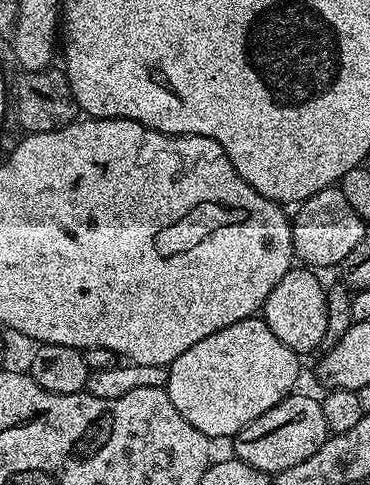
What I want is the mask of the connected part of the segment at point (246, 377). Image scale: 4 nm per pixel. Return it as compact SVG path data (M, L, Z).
M262 317L246 318L213 332L213 336L205 336L205 340L197 340L193 348L181 352L167 370L165 389L173 408L197 432L212 440L231 440L241 428L269 412L296 389L299 362L300 355L281 344Z

